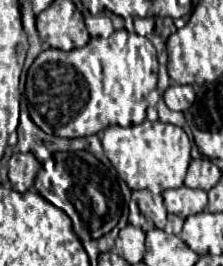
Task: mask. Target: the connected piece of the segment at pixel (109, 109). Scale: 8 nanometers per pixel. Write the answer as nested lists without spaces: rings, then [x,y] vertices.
[[[125,29],[115,31],[107,39],[91,39],[85,47],[73,51],[61,49],[45,49],[33,61],[27,71],[27,85],[25,95],[29,101],[29,115],[37,127],[43,131],[51,131],[57,137],[87,137],[95,135],[109,125],[137,125],[145,121],[147,109],[147,95],[157,87],[159,63],[155,55],[155,47],[146,37],[139,37],[137,33],[127,33]]]

